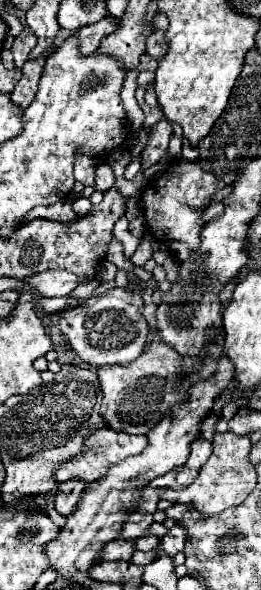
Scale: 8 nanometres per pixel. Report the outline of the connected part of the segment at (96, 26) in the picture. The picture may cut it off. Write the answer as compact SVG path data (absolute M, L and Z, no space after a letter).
M101 19L97 23L91 23L91 25L83 25L79 29L75 29L71 35L75 35L79 39L79 51L81 55L89 55L95 51L95 47L99 47L99 41L113 33L117 29L119 21L113 19L113 21L107 21L107 19Z

